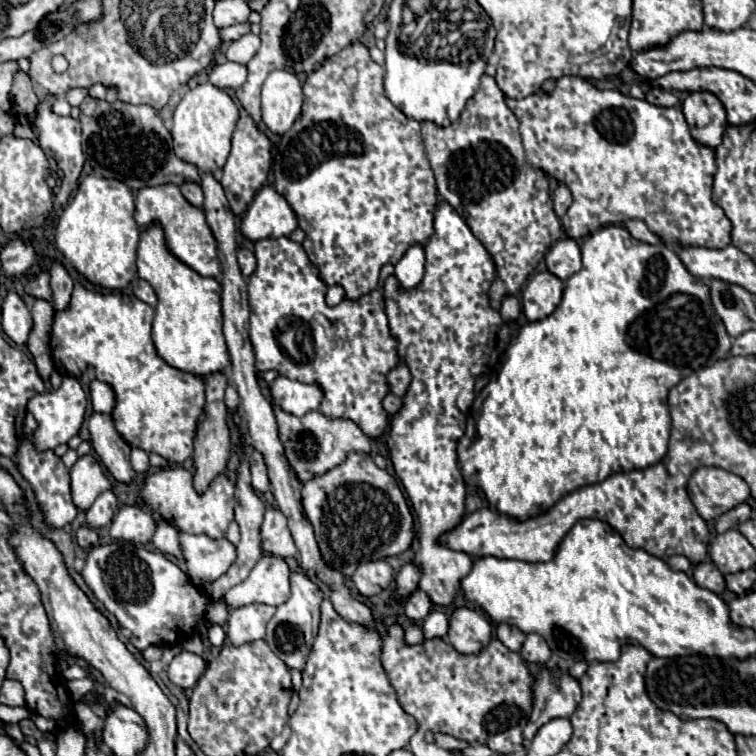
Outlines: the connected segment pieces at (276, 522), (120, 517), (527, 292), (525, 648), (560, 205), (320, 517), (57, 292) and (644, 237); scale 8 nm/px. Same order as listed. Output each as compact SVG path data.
M266 510L260 534L262 534L262 548L266 552L282 556L282 558L298 554L286 524L286 518L280 510Z
M124 506L112 520L110 536L114 540L146 544L148 540L152 540L156 526L158 522L152 518L152 514L144 512L140 506Z
M548 270L534 274L524 288L522 308L526 318L530 322L536 322L552 314L552 310L560 304L562 290L564 290L564 282L554 274L550 274Z
M528 634L526 642L522 644L520 656L532 664L546 664L550 660L550 648L538 634Z
M560 184L556 188L556 192L554 192L554 212L558 216L564 216L566 210L570 208L570 204L572 204L572 194L570 194L570 190L564 184Z
M352 452L340 466L306 482L302 486L302 508L306 518L314 526L316 542L320 546L324 562L338 570L348 582L352 580L352 574L360 562L398 556L404 550L408 550L414 540L414 518L398 482L386 470L378 468L368 454Z
M54 262L52 270L50 270L50 288L52 288L52 306L54 306L54 310L56 312L66 310L66 306L70 302L70 296L72 296L74 282L68 276L66 268L58 262Z
M628 220L624 226L626 226L626 230L628 230L634 238L638 238L638 240L642 240L642 242L648 242L648 244L658 244L658 242L662 242L656 234L652 234L652 232L646 228L646 224L644 224L642 220Z

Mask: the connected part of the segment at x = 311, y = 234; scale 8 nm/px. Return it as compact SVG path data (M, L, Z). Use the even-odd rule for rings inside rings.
M354 42L350 46L346 46L342 52L334 54L332 58L328 58L316 72L312 72L304 84L304 106L302 106L302 114L300 118L294 122L294 126L282 136L280 144L278 144L278 154L274 158L274 180L276 180L276 190L280 194L284 194L284 198L288 200L288 204L292 206L292 210L298 216L300 228L306 232L306 240L304 240L304 250L308 254L308 258L312 260L314 266L318 266L322 280L332 286L332 284L340 284L346 290L346 298L356 300L362 294L368 292L368 284L370 284L370 272L372 272L372 258L380 258L384 260L384 264L396 264L410 246L414 244L424 244L430 236L432 236L432 220L434 220L434 208L436 208L436 182L434 182L434 174L432 168L428 166L428 158L424 154L424 148L420 148L420 124L414 118L408 118L406 114L402 114L384 94L384 86L382 86L382 78L384 78L384 68L378 66L370 54L368 48L360 42ZM352 64L356 68L356 76L352 78L354 86L350 86L344 68Z

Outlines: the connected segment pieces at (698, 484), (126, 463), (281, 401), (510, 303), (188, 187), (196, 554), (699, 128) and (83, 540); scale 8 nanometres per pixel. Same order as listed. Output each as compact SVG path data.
M702 466L688 480L688 496L704 520L716 520L720 514L746 502L750 488L732 472Z
M92 412L88 418L88 430L92 434L92 446L96 454L112 472L112 476L120 482L132 482L136 472L130 466L130 446L112 426L112 416Z
M278 376L270 384L270 400L288 414L304 416L306 412L312 412L320 406L322 390L314 384L302 384Z
M508 296L504 302L502 302L502 308L500 308L500 316L504 318L504 322L512 322L516 320L520 314L520 304L514 296Z
M182 182L182 184L180 184L180 190L182 190L182 194L184 194L184 198L186 198L188 202L192 202L194 206L202 206L204 194L202 194L200 184L196 184L196 182Z
M180 532L180 552L192 580L214 582L236 560L236 548L226 540L212 540L204 534Z
M690 92L682 102L682 112L696 142L716 148L728 126L722 102L710 92Z
M80 526L80 528L76 530L76 542L78 542L78 546L84 548L84 550L96 546L96 542L98 542L96 530L92 530L92 528L88 528L88 526Z

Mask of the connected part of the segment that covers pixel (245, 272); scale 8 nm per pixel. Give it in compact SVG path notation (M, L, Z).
M240 248L240 250L238 250L238 264L240 264L242 276L248 278L248 276L254 272L254 268L256 268L256 258L254 258L254 254L252 254L250 250Z

